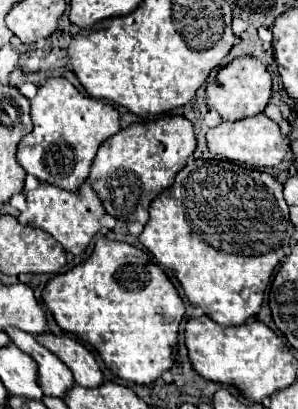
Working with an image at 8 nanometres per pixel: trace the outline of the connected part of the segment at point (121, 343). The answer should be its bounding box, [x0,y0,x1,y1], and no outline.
[42,239,184,385]

